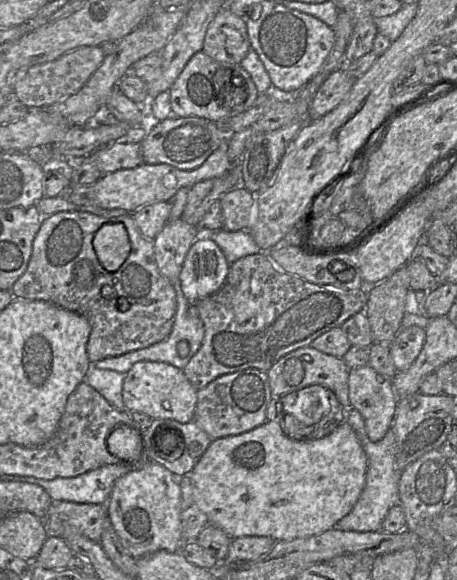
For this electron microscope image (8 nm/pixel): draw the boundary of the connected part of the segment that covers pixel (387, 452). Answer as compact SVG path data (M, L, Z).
M349 408L346 411L345 421L355 431L366 453L366 482L352 510L340 519L333 528L356 532L379 531L382 529L382 522L389 509L399 503L398 483L402 471L399 471L395 464L395 434L391 426L381 440L372 442L366 433L365 423L361 414L354 408Z

